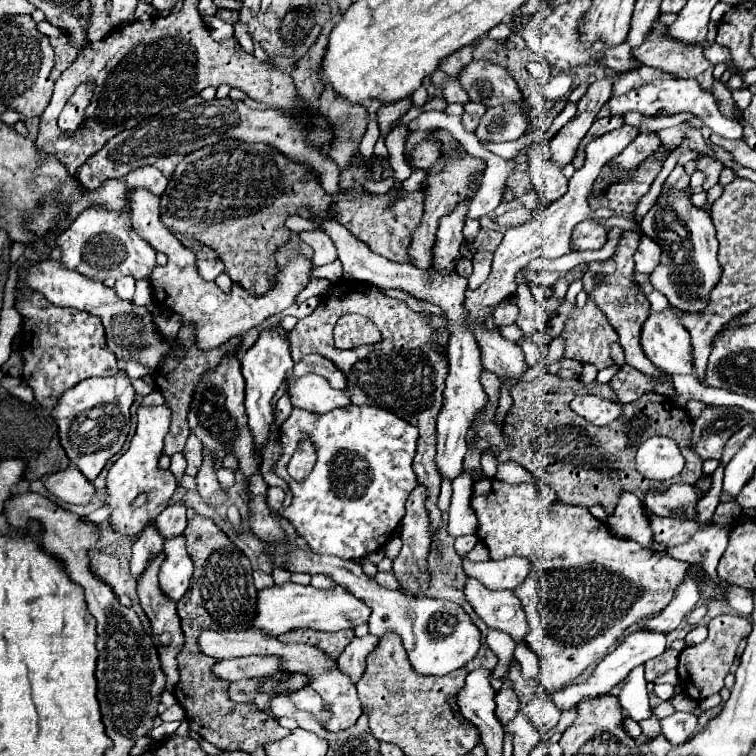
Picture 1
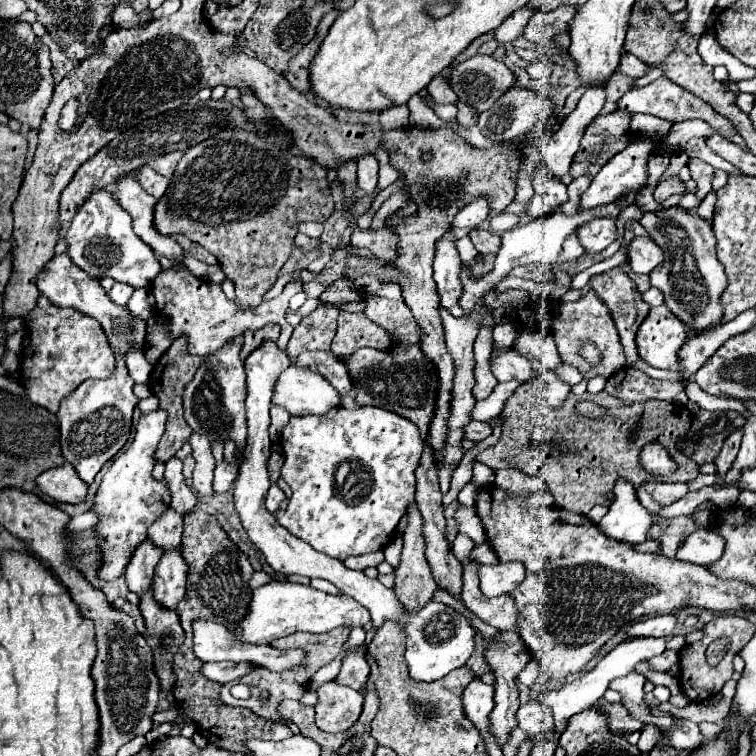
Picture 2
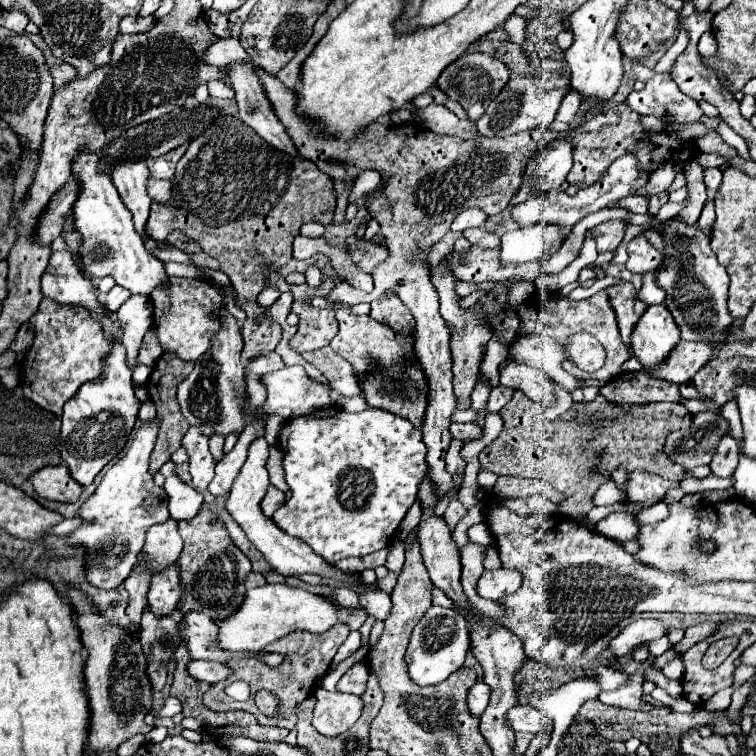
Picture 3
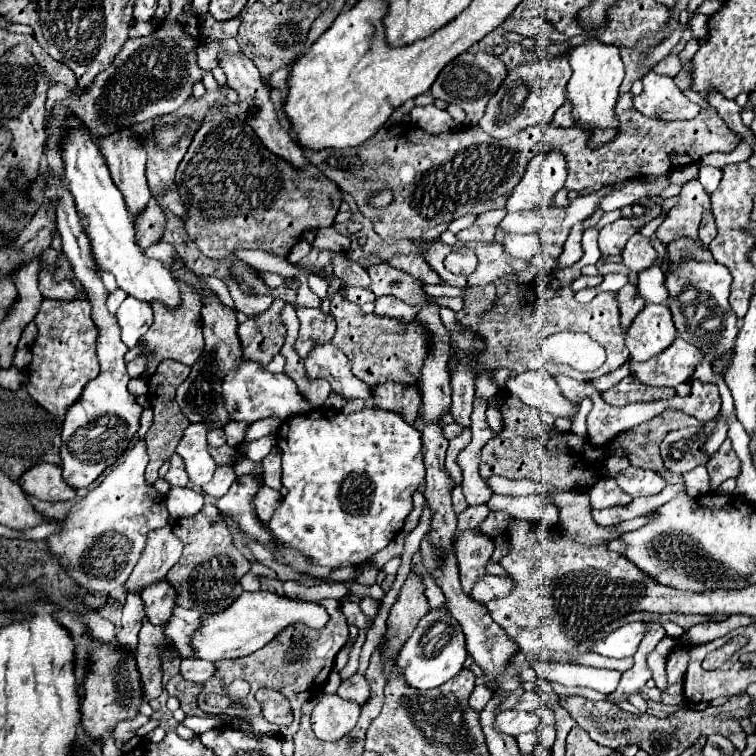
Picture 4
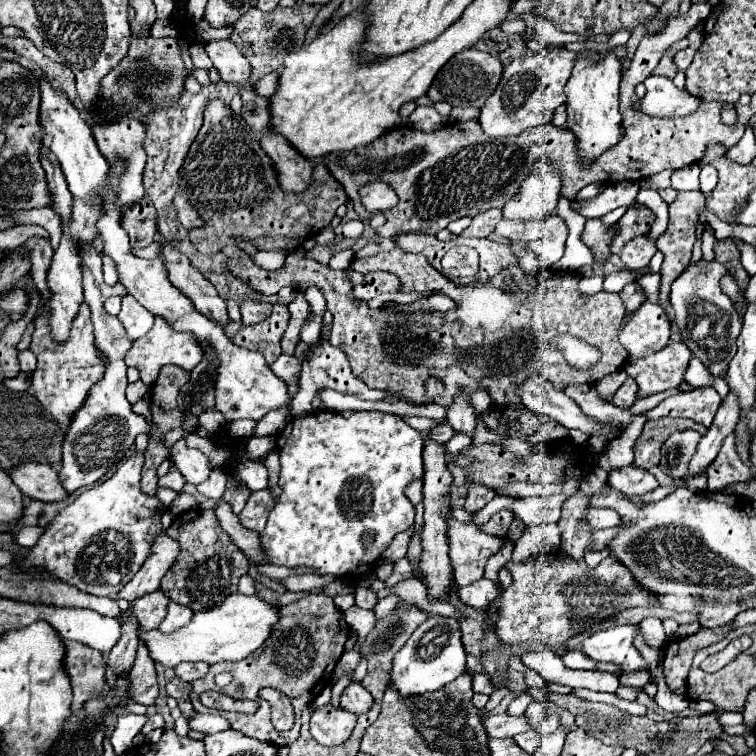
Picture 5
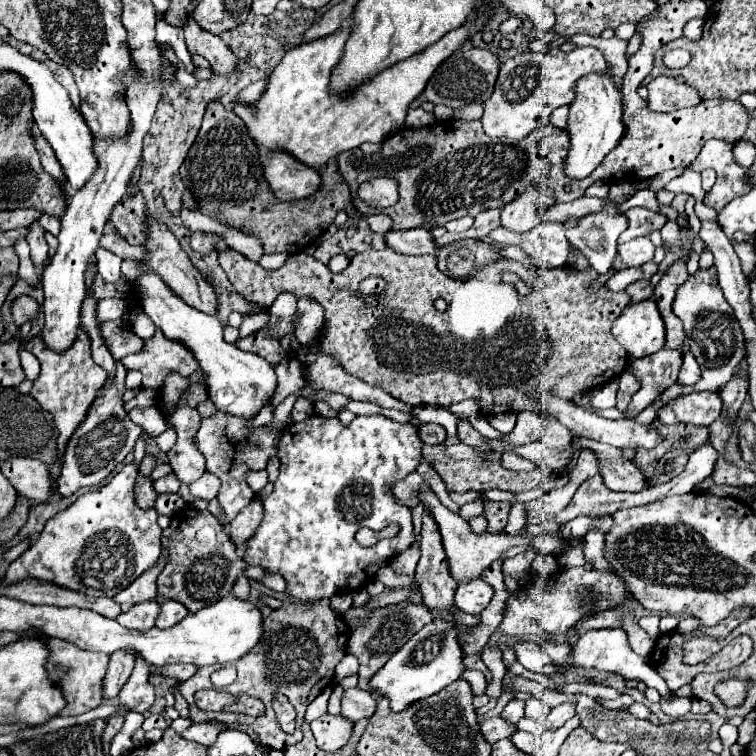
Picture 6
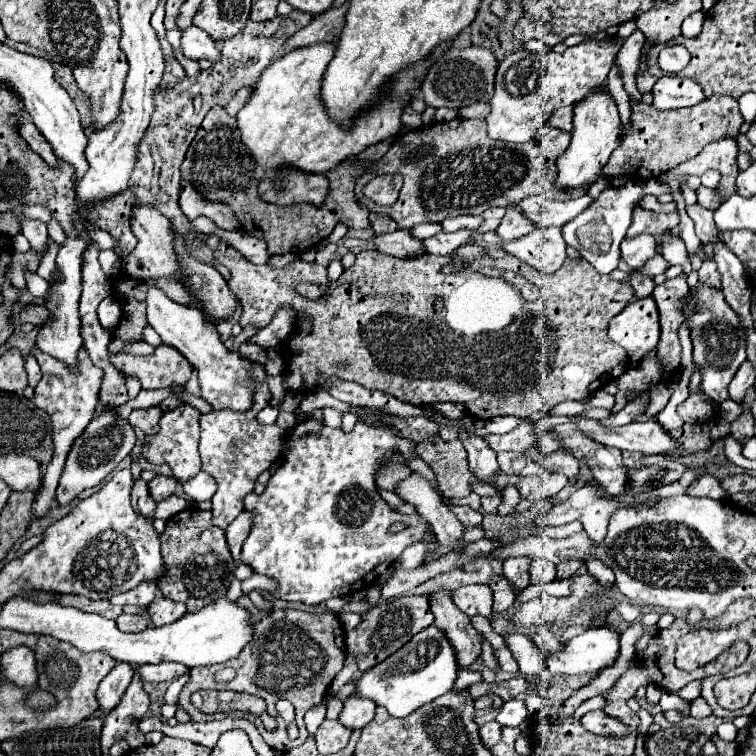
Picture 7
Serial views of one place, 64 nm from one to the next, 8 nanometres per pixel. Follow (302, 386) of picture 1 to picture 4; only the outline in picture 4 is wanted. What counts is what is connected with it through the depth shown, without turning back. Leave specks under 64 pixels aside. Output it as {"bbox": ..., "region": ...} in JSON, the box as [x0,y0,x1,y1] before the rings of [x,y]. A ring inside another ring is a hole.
{"bbox":[222,358,310,424],"region":[[[242,358],[240,364],[232,368],[222,380],[222,396],[232,420],[244,420],[248,424],[268,416],[280,416],[282,420],[288,420],[288,416],[292,418],[310,410],[310,402],[302,398],[294,380],[288,374],[272,374],[264,370],[262,364],[246,358]]]}

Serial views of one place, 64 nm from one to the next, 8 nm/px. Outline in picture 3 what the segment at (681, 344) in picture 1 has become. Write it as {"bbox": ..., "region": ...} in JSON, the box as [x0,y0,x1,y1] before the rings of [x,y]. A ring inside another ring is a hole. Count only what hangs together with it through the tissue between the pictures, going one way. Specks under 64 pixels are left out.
{"bbox":[630,304,680,366],"region":[[[664,304],[648,306],[630,336],[632,356],[638,358],[638,362],[644,366],[658,364],[668,356],[678,340],[680,330],[668,308]]]}

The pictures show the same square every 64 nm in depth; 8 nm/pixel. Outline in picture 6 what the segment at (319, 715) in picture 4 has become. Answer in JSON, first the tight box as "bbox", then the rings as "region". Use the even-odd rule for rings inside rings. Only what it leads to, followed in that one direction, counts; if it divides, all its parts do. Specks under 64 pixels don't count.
{"bbox":[310,714,354,752],"region":[[[324,714],[310,724],[316,738],[316,746],[324,752],[340,750],[348,742],[352,726],[354,724],[348,722],[344,716],[330,716],[330,714]]]}

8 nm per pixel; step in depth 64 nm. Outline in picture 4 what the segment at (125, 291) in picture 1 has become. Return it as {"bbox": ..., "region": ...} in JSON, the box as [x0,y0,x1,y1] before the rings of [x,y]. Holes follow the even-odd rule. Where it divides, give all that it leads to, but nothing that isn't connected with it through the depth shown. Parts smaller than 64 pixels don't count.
{"bbox":[106,290,128,314],"region":[[[114,290],[110,296],[108,296],[108,300],[106,300],[106,306],[108,306],[108,310],[112,312],[112,314],[116,314],[116,310],[118,310],[118,306],[124,302],[124,298],[126,298],[128,294],[124,292],[124,290]]]}

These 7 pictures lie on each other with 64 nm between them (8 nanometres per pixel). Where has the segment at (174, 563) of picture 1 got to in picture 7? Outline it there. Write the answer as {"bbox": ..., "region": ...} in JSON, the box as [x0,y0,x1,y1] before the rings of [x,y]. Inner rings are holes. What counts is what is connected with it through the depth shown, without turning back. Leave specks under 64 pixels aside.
{"bbox":[116,612,150,632],"region":[[[148,612],[144,616],[130,616],[130,614],[122,614],[116,620],[116,626],[120,628],[120,632],[142,632],[144,628],[148,628],[150,624],[150,616]]]}

